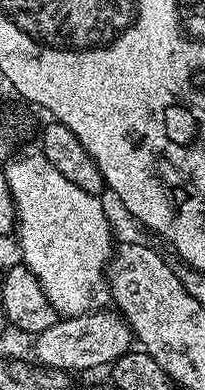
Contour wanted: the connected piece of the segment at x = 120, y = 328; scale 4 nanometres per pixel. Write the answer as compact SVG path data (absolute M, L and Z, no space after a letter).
M111 309L93 311L90 315L60 318L49 329L34 336L36 364L58 371L95 371L98 367L110 368L124 353L132 350L131 324Z

